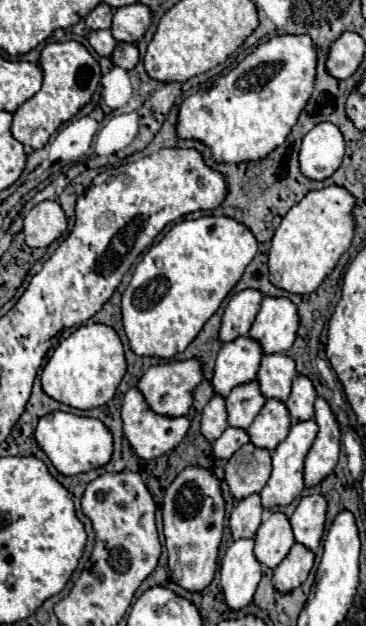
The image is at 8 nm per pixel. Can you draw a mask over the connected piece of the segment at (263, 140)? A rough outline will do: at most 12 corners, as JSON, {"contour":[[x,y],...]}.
{"contour":[[273,37],[183,101],[177,135],[263,159],[311,99],[317,47]]}

